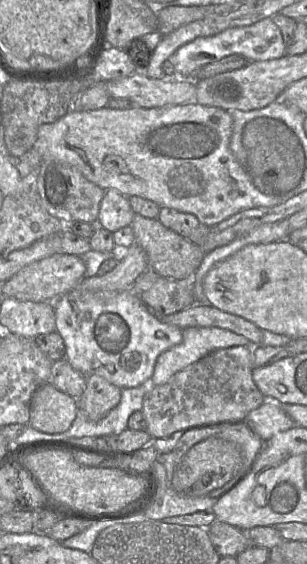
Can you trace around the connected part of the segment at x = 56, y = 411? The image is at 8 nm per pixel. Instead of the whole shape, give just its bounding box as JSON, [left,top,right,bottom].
[28,383,77,434]

